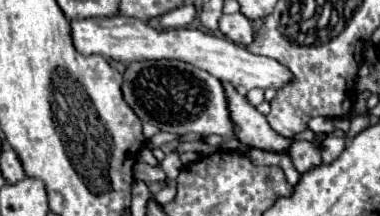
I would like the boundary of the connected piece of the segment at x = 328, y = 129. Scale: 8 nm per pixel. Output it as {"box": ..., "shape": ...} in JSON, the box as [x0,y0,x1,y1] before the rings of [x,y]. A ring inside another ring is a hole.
{"box":[309,117,333,135],"shape":[[[313,117],[313,119],[309,121],[309,129],[315,131],[315,133],[325,133],[325,135],[329,135],[329,133],[333,133],[333,123],[331,123],[331,119],[327,119],[327,117]]]}

